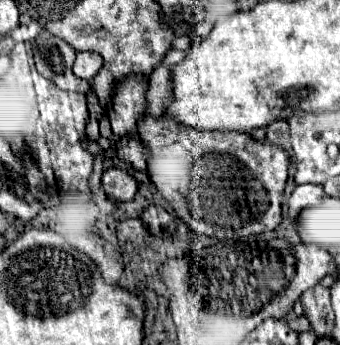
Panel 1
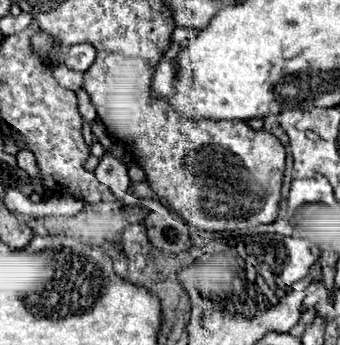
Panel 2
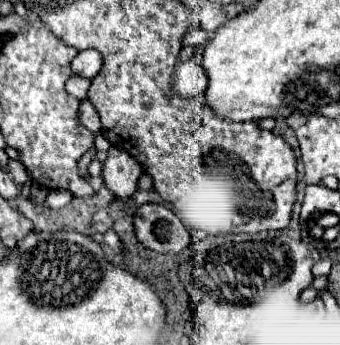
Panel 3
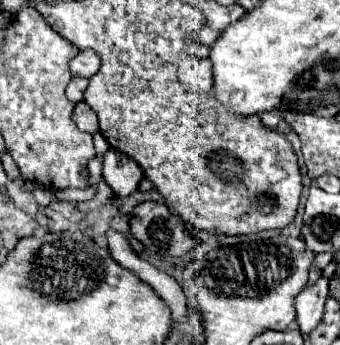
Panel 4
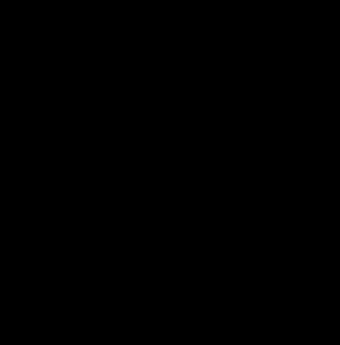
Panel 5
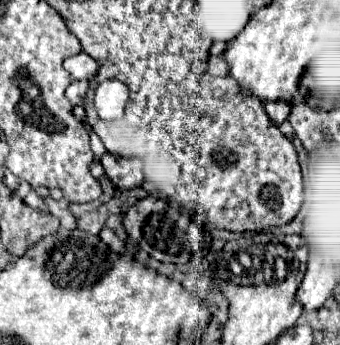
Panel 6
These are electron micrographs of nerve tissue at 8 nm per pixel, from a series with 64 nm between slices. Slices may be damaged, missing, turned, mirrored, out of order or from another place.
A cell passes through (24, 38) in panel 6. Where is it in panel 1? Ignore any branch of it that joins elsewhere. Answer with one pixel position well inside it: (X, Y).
(53, 122)

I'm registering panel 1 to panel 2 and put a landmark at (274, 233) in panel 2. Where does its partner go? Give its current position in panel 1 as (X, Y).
(281, 238)

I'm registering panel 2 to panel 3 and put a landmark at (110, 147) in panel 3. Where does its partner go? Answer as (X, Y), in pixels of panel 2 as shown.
(103, 142)

